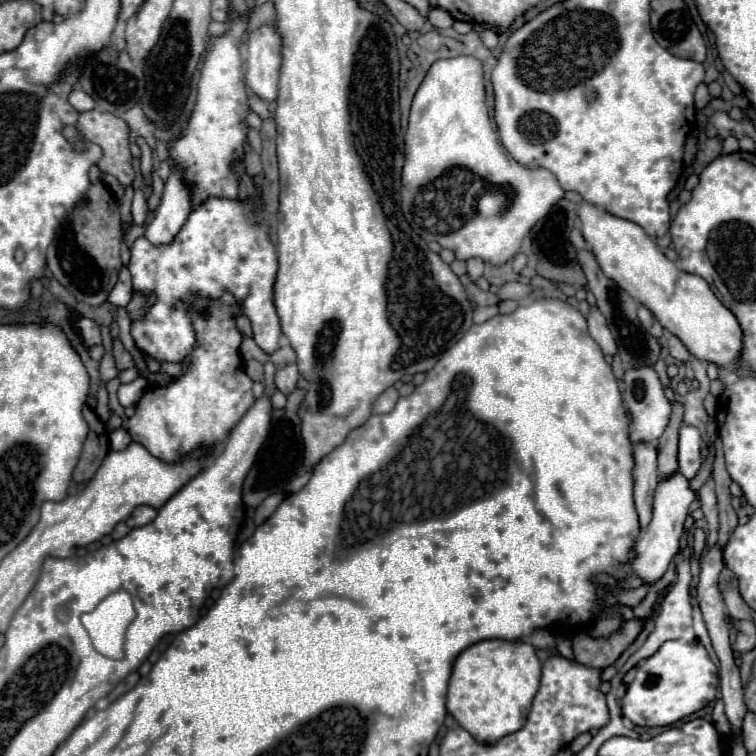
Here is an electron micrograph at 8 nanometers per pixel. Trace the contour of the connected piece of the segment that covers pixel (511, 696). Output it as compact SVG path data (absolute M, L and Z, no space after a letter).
M488 639L470 645L456 657L448 683L446 707L464 729L480 739L480 743L496 743L496 739L524 725L538 685L540 661L528 641Z

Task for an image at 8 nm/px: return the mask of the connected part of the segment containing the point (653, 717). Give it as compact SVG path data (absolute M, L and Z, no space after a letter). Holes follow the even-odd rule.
M680 639L662 643L662 647L652 657L640 661L636 667L634 681L627 675L630 675L629 671L625 675L626 678L622 679L623 685L619 685L614 690L612 699L617 701L620 708L622 701L623 720L628 719L644 727L672 725L696 713L698 709L706 707L712 699L716 699L716 691L718 691L718 669L708 657L708 651L704 649L704 645L686 643ZM622 686L624 689L628 686L626 695L620 690Z

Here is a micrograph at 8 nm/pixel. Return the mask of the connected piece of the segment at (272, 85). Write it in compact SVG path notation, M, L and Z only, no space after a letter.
M262 25L248 35L246 51L246 85L262 101L274 101L280 73L280 35L274 27Z

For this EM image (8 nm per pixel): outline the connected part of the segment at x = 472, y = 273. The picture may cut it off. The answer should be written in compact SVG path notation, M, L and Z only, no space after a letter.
M468 259L466 261L466 273L472 281L482 277L482 271L484 271L484 261L480 261L480 259Z

